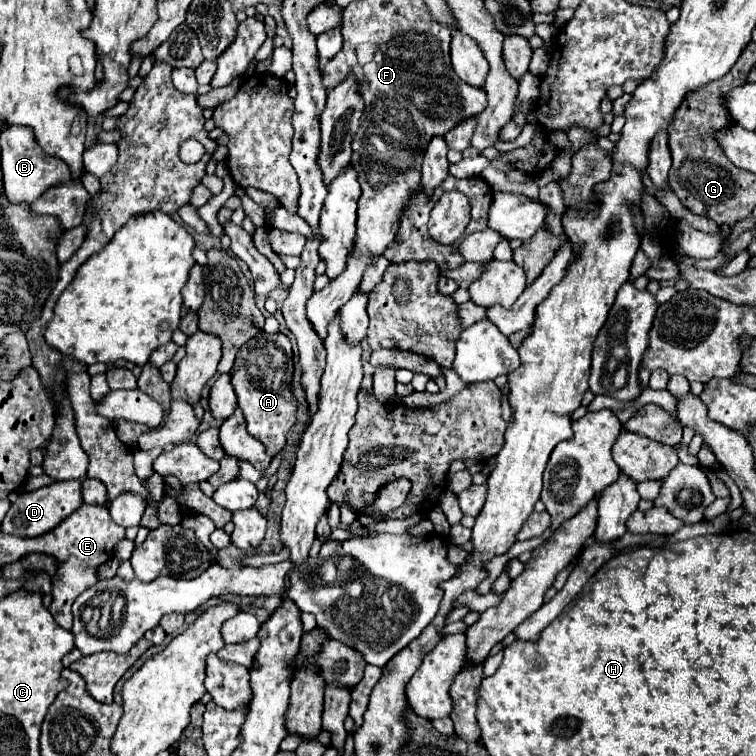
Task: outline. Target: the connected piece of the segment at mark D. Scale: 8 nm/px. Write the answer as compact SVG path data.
M64 480L64 482L52 482L44 488L38 488L34 492L22 492L10 506L4 522L2 522L2 532L4 534L14 534L22 538L36 538L52 530L54 526L60 524L60 520L68 518L74 510L84 504L82 500L82 482L80 480Z

